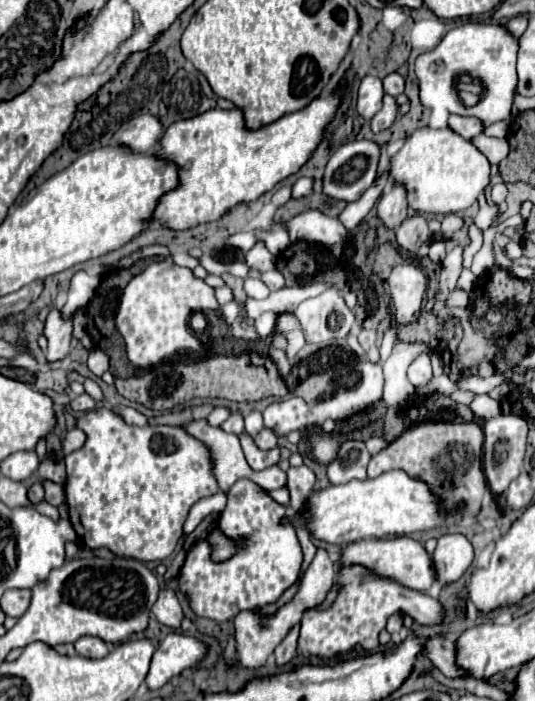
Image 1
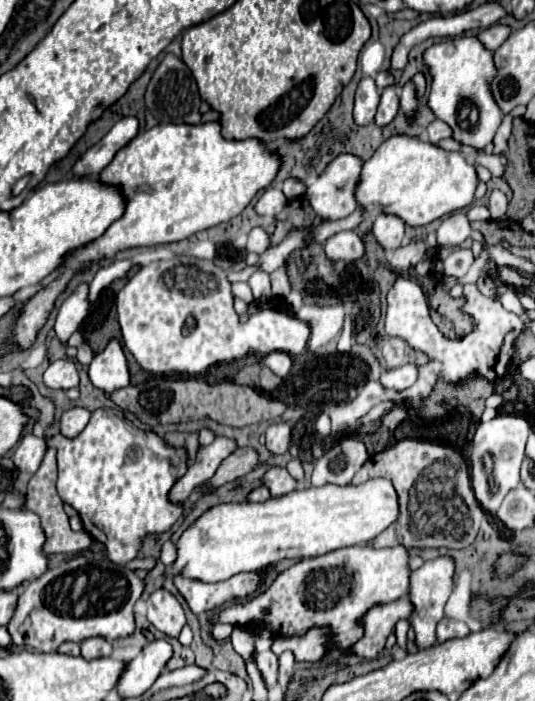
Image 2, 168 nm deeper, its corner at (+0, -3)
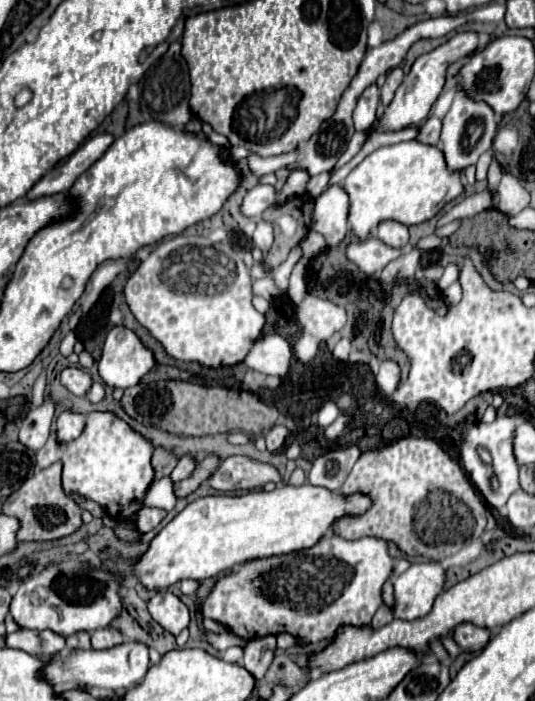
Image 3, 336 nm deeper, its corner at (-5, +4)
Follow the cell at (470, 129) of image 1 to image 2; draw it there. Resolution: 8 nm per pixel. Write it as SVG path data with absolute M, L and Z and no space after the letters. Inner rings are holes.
M434 120L426 128L426 132L428 132L428 138L430 138L432 144L438 142L438 140L442 140L442 138L450 138L450 126L446 122L442 122L442 120Z

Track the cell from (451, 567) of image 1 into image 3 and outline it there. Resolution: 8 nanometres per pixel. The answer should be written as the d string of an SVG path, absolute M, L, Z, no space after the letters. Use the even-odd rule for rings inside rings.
M433 561L413 563L403 575L393 583L397 607L395 617L413 621L425 617L435 603L435 597L443 593L447 581L447 571Z

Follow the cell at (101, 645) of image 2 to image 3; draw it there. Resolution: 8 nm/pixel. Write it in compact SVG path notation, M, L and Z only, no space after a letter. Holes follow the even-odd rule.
M105 627L105 629L97 629L91 633L91 645L93 649L109 649L121 643L121 637L115 629Z

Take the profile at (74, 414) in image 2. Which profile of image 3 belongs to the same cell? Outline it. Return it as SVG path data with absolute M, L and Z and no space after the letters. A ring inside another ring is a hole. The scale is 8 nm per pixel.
M63 411L57 417L57 439L67 443L77 439L83 433L83 425L85 425L85 415L83 413L75 413L75 411Z

